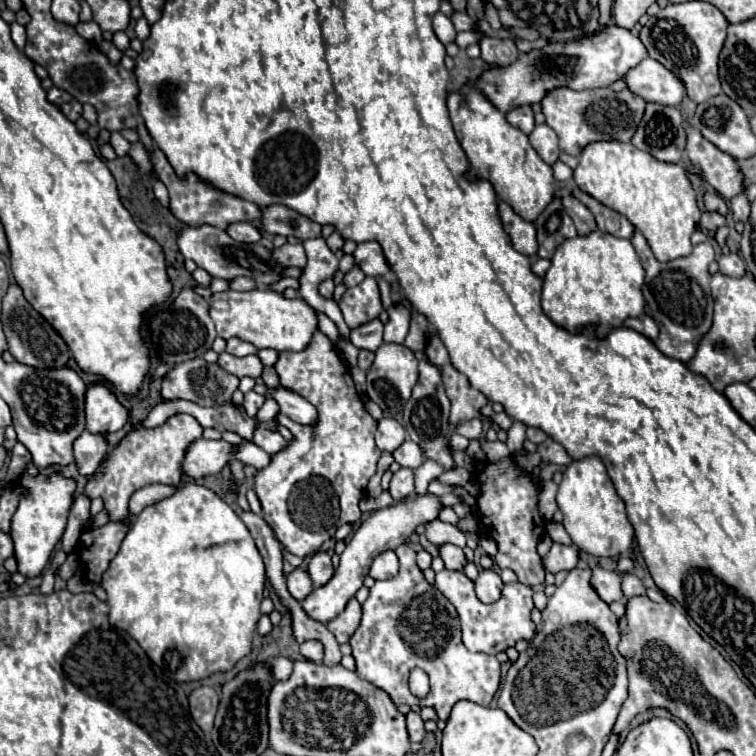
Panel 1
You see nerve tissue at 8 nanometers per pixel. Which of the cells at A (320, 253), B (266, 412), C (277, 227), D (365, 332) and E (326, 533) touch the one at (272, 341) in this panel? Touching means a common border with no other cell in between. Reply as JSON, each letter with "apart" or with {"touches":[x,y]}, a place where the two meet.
{"A":{"touches":[308,303]},"B":"apart","C":"apart","D":"apart","E":{"touches":[303,348]}}

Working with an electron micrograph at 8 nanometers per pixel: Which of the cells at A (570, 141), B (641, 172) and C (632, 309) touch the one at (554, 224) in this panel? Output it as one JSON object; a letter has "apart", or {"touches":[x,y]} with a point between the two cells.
{"A":"apart","B":"apart","C":{"touches":[560,244]}}

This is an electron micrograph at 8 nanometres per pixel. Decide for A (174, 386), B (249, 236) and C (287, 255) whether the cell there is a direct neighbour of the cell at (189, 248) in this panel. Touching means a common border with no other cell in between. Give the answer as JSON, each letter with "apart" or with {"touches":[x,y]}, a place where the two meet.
{"A":"apart","B":{"touches":[239,241]},"C":{"touches":[276,260]}}

